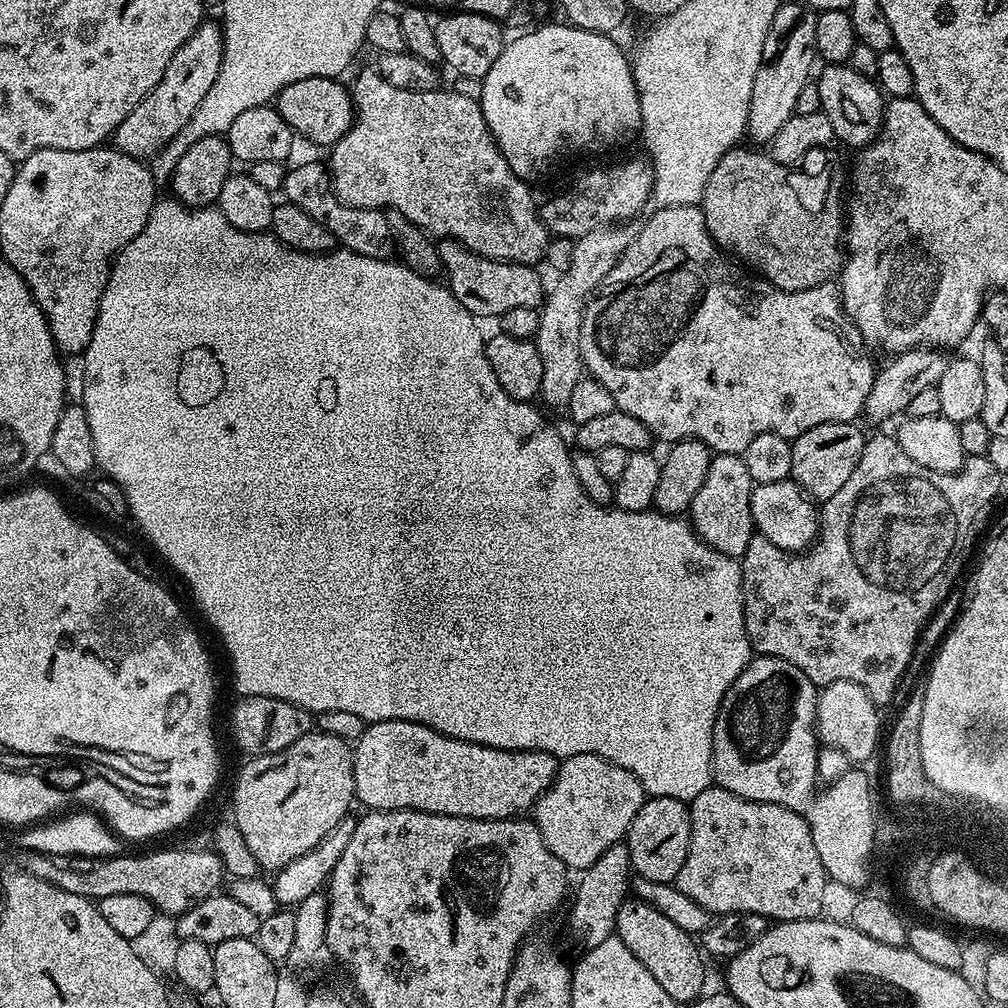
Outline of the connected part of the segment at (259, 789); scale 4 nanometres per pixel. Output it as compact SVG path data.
M313 730L298 738L298 742L286 746L286 750L254 756L244 762L248 764L241 766L232 792L232 818L261 869L275 870L286 866L286 862L294 862L294 858L302 858L302 854L310 854L338 822L346 819L348 807L356 800L352 749L353 745L347 740Z

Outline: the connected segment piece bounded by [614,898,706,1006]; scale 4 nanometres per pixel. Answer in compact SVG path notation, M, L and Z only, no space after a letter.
M628 898L618 910L614 934L622 942L626 942L630 954L634 954L634 958L638 958L638 962L642 962L642 966L646 966L646 970L650 970L650 974L658 978L662 990L666 990L666 994L674 998L676 1005L691 1005L693 1000L705 995L705 957L702 955L702 949L694 939L693 933L681 930L675 922L670 922L670 918L666 918L666 914L654 910L654 906L646 902Z

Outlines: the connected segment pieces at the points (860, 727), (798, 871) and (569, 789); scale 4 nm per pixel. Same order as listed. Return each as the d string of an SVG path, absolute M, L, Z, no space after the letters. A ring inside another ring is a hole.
M839 680L838 682L830 682L823 685L819 689L816 697L816 735L819 743L826 748L837 748L842 750L842 754L848 756L849 761L868 760L876 752L876 747L882 744L882 728L880 732L880 716L878 713L878 705L870 698L870 694L866 694L866 690L862 690L862 686L858 686L858 682L846 682Z
M713 786L702 790L702 794L691 797L690 800L690 822L692 823L692 837L690 838L690 850L686 854L686 862L674 881L677 888L686 894L686 898L694 898L710 914L723 914L725 912L749 912L750 914L762 914L769 921L783 922L786 920L814 920L817 919L826 907L824 900L824 887L829 887L828 873L822 866L822 858L818 858L816 843L812 837L812 831L808 821L801 813L790 810L786 806L778 806L770 802L754 802L744 800L738 794L719 786Z
M574 754L559 761L556 781L552 783L534 805L534 823L542 834L542 842L570 870L583 870L598 861L610 847L627 837L634 814L644 804L646 793L630 770L594 754Z

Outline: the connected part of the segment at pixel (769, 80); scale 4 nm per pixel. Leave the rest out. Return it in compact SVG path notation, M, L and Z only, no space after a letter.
M784 2L774 14L770 30L766 30L766 42L762 42L762 62L758 66L758 74L754 74L754 90L750 90L746 136L753 145L767 145L774 134L782 130L785 122L790 122L790 118L796 115L798 94L802 94L802 86L813 79L818 64L814 46L815 21L816 12L803 2Z

